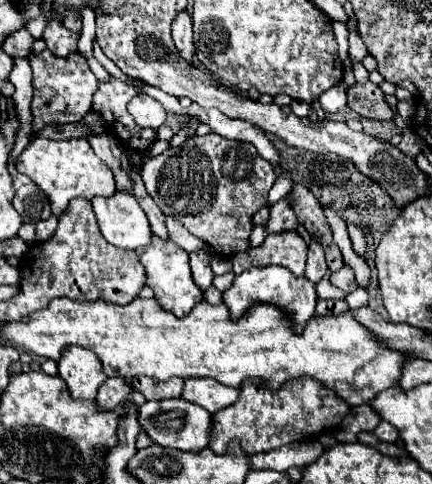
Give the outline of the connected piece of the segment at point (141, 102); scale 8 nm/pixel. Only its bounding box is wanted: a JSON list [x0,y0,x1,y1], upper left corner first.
[128,93,166,129]

